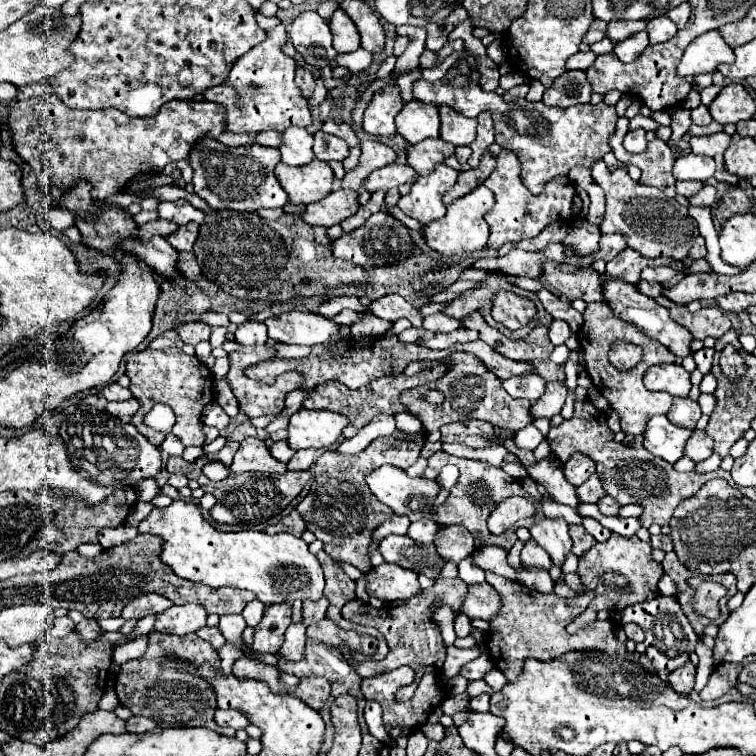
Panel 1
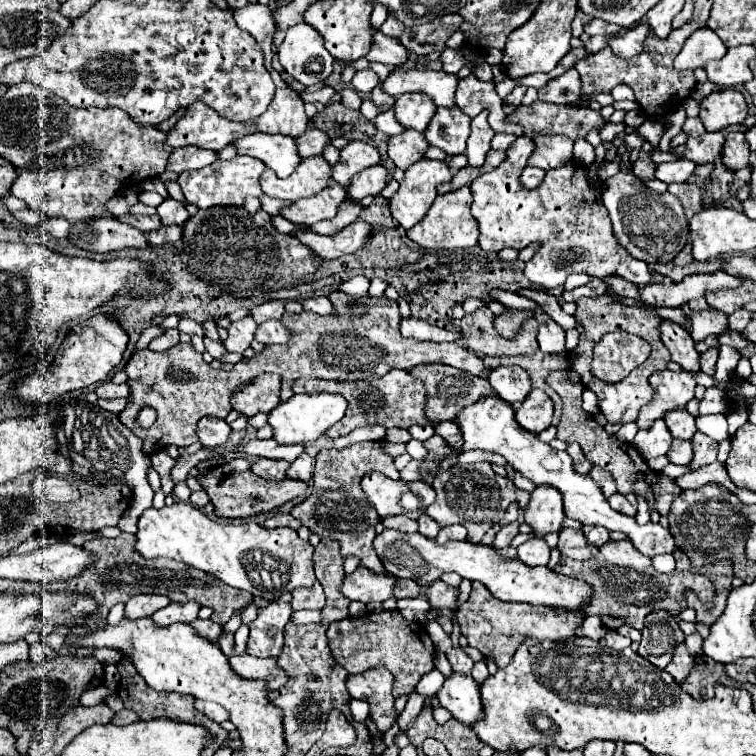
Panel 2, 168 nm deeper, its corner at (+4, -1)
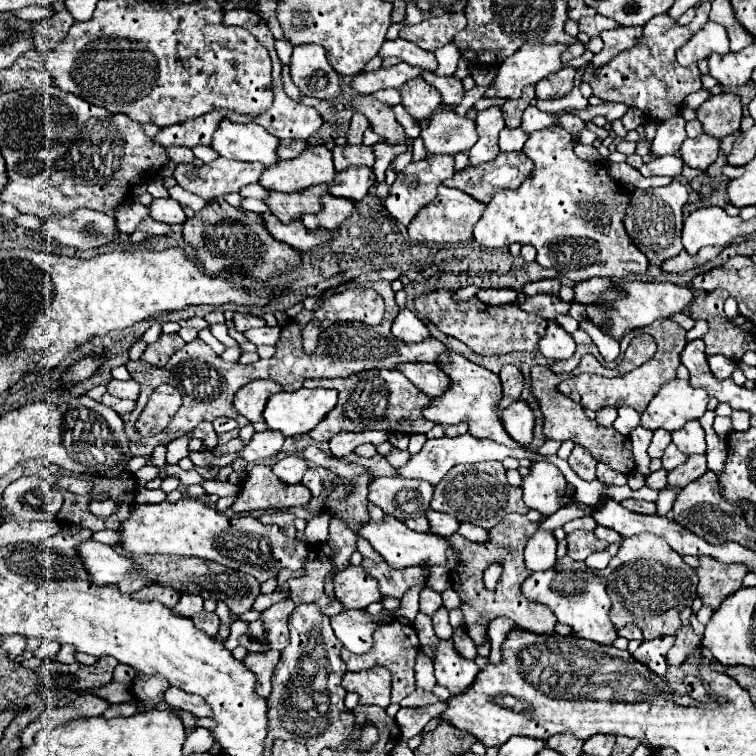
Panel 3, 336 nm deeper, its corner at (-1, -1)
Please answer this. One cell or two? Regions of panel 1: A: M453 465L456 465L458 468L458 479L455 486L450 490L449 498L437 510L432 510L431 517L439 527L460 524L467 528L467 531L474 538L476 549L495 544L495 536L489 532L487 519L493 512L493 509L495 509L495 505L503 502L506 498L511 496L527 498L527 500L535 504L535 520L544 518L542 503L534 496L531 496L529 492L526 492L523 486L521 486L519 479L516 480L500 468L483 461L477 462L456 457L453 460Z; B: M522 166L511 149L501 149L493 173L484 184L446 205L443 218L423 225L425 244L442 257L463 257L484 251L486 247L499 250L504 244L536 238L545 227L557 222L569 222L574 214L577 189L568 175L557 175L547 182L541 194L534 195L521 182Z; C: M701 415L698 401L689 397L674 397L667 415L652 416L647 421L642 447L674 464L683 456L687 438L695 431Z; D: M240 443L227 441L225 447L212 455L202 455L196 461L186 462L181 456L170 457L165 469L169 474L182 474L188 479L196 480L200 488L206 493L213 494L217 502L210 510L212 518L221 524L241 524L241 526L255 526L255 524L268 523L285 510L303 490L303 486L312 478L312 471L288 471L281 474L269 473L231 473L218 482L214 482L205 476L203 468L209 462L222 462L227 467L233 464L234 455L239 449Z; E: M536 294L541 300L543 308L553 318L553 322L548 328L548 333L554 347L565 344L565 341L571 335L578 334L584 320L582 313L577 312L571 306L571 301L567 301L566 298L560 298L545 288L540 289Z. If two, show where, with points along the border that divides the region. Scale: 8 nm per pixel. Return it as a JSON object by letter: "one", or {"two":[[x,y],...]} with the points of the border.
{"A":"one","B":{"two":[[483,186],[493,194],[494,198],[494,203],[484,218],[489,228],[486,246]]},"C":{"two":[[666,415],[678,427],[687,427],[692,430]]},"D":"one","E":{"two":[[553,319],[562,319],[575,333]]}}

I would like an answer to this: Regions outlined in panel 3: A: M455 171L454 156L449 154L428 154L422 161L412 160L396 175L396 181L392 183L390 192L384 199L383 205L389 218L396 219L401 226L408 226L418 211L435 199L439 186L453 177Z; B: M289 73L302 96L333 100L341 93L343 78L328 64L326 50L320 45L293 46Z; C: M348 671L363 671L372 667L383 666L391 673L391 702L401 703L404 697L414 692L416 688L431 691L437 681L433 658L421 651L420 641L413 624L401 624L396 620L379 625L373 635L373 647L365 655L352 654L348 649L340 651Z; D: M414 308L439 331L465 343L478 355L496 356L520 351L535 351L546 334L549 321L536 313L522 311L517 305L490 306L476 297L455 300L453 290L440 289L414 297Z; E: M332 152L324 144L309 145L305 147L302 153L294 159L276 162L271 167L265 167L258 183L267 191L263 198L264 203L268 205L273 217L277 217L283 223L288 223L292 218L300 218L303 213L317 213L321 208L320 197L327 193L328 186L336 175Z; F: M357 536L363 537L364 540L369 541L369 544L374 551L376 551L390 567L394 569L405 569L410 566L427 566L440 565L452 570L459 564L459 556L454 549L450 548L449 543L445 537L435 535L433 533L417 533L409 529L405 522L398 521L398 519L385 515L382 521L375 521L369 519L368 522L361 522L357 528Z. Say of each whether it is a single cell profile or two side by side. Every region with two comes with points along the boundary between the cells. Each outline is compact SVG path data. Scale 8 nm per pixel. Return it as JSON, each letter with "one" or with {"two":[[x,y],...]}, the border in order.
{"A":"one","B":"one","C":{"two":[[420,649],[415,656],[414,664],[414,678],[417,687]]},"D":"one","E":{"two":[[328,184],[312,184],[293,192],[275,189],[267,191]]},"F":"one"}

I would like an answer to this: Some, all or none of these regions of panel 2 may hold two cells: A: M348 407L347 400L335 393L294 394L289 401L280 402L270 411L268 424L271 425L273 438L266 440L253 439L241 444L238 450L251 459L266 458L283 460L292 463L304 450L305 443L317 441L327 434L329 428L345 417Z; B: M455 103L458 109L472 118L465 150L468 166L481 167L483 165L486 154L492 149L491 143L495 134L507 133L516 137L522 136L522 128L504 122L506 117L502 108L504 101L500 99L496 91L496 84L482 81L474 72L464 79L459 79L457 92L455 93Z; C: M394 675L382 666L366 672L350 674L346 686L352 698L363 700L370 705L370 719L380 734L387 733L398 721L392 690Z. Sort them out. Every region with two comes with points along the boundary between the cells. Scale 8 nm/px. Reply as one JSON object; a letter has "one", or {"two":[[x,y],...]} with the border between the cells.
{"A":{"two":[[273,438],[281,444],[297,443],[303,445]]},"B":{"two":[[472,118],[484,107],[486,108],[488,110],[488,124],[496,133]]},"C":"one"}

